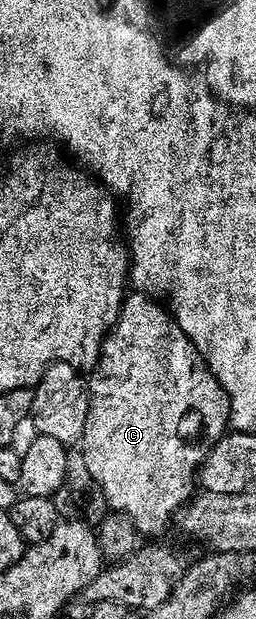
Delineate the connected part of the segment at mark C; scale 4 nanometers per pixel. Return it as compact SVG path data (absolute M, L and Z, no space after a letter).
M142 292L128 293L123 299L123 306L119 309L119 318L111 327L107 337L103 339L99 360L89 374L87 419L85 420L85 432L81 443L85 468L89 468L89 476L93 476L93 480L97 480L108 507L116 514L127 515L127 519L143 536L159 534L170 522L172 525L173 519L196 493L199 465L203 463L205 456L213 448L213 444L217 444L217 440L223 437L228 429L230 416L227 393L221 388L221 384L215 379L213 372L209 372L209 368L203 357L197 352L197 348L193 348L189 336L185 336L185 332L181 332L181 328L171 317L170 309L162 301Z

